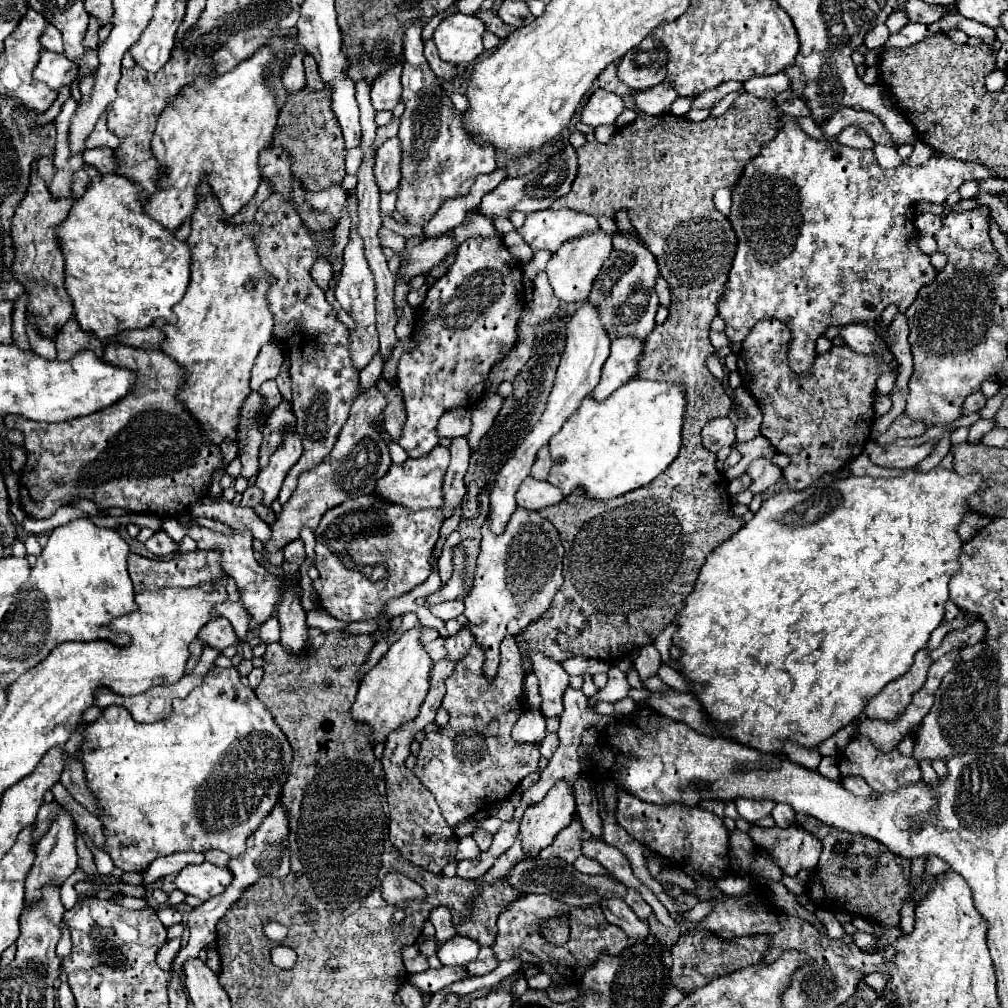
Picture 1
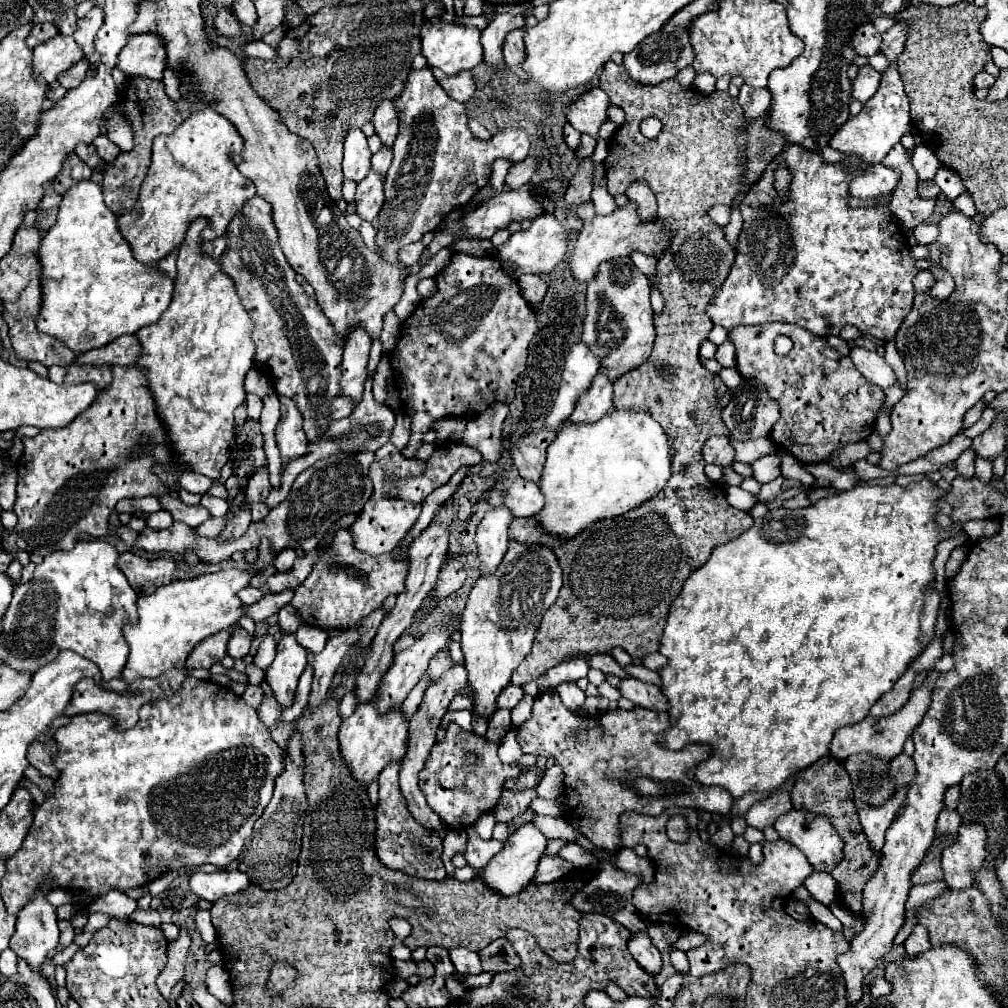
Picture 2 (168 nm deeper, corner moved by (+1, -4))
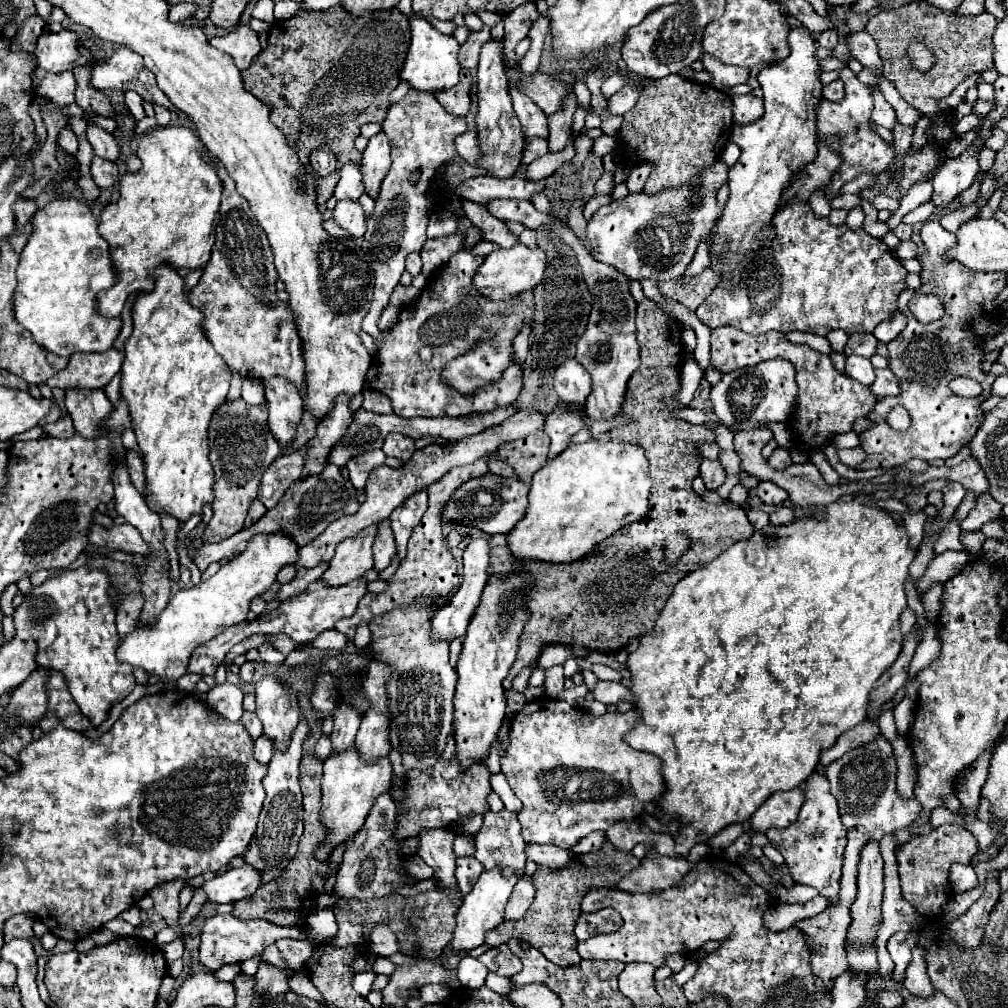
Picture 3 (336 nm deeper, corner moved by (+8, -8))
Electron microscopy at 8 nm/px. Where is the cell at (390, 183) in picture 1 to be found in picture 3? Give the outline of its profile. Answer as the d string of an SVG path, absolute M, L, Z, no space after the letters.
M340 200L334 208L334 220L356 238L366 232L366 216L358 200Z

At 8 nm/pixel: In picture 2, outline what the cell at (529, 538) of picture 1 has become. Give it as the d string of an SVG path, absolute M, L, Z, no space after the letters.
M509 542L509 550L495 574L477 580L461 616L461 648L477 716L491 718L497 712L499 694L507 688L515 668L531 652L537 626L559 590L561 568L553 552L517 542Z

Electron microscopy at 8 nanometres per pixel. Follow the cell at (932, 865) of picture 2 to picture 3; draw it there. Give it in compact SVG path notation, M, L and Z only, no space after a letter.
M940 826L934 828L926 836L912 838L902 850L896 854L898 858L898 874L902 896L924 916L938 916L942 906L950 900L950 884L948 884L948 868L954 862L968 864L978 854L976 838L962 826Z

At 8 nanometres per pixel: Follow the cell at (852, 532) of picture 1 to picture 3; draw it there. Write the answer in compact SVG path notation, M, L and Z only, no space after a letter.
M860 494L850 502L830 504L824 508L824 516L804 516L792 520L784 526L768 524L762 530L756 530L748 540L732 544L726 552L716 556L704 568L690 572L682 578L666 606L656 620L656 626L650 634L642 636L640 646L628 658L628 670L632 672L632 686L636 698L636 708L642 712L642 724L636 724L632 732L626 734L626 744L634 750L650 752L662 758L662 776L666 782L666 792L660 798L658 806L664 810L662 822L670 818L680 818L680 834L676 838L676 852L686 856L688 850L698 844L706 842L710 836L718 834L724 826L732 822L746 822L756 808L778 790L792 790L798 784L806 782L808 776L816 770L820 760L820 752L830 748L840 734L856 726L864 720L866 708L870 702L870 690L874 682L894 664L898 652L902 650L902 630L900 630L900 614L908 606L906 604L906 578L908 568L916 556L916 550L910 548L910 536L902 522L896 522L892 514L880 506L868 504L874 500L870 494Z

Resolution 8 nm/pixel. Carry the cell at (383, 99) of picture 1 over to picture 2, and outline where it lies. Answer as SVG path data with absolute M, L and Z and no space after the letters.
M385 100L379 104L373 116L373 126L375 126L375 134L381 138L381 144L391 148L397 136L397 128L399 128L395 100Z

